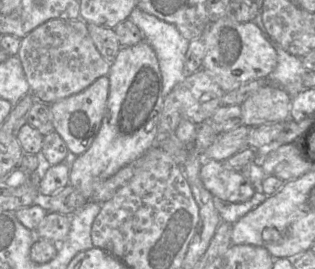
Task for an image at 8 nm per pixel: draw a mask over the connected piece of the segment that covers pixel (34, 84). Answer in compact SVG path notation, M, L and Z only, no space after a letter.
M80 18L46 21L21 39L16 55L30 85L30 94L47 104L83 91L99 77L108 76L111 67L94 45L87 23Z

